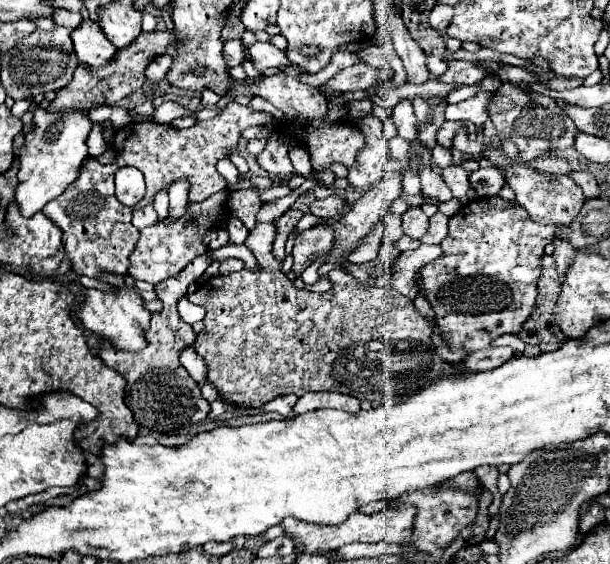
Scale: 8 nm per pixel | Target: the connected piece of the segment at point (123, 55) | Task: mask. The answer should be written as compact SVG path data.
M149 31L149 33L141 33L139 39L135 39L135 43L131 43L131 47L125 47L119 51L119 59L115 59L115 63L109 63L107 67L77 67L73 73L73 79L67 83L67 87L57 91L57 97L51 101L51 105L47 107L49 111L67 111L67 109L77 109L77 107L93 107L93 105L103 105L103 103L117 103L119 99L135 93L137 89L143 87L145 83L145 69L147 65L167 53L167 49L171 45L177 43L177 37L173 31Z

